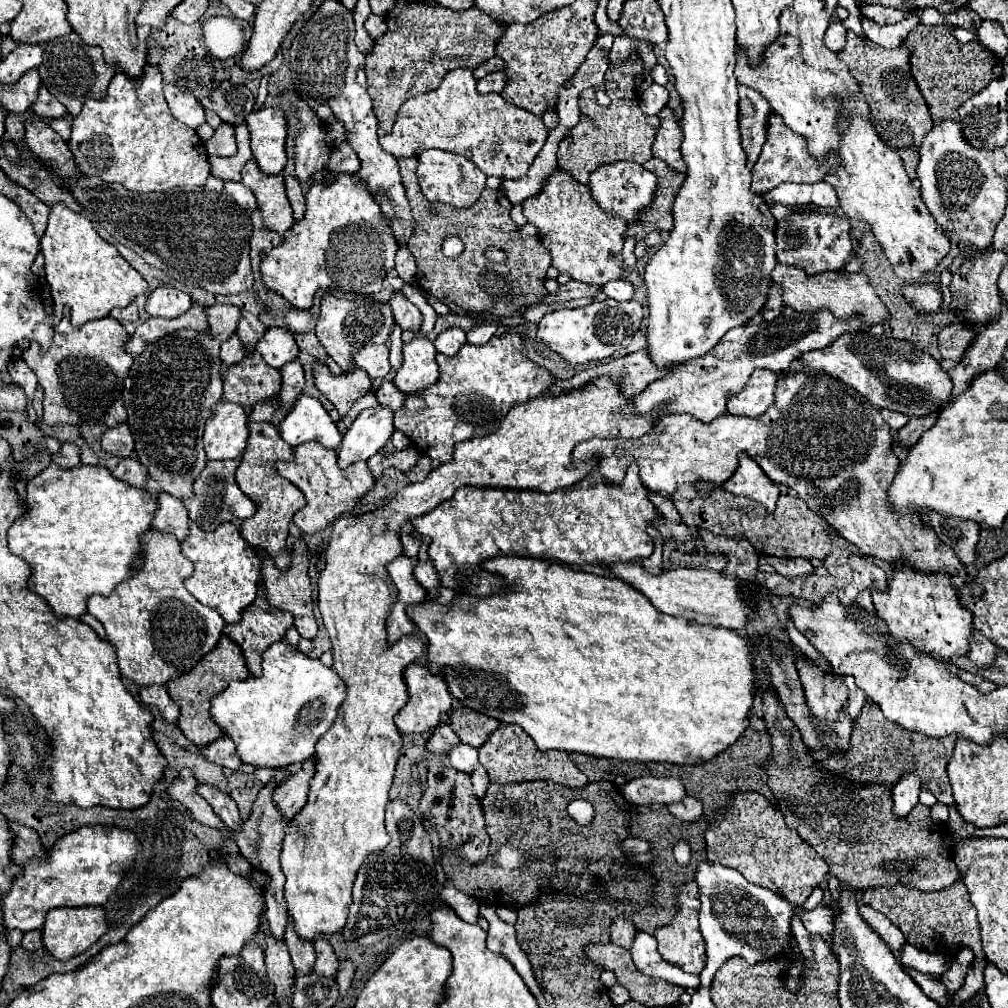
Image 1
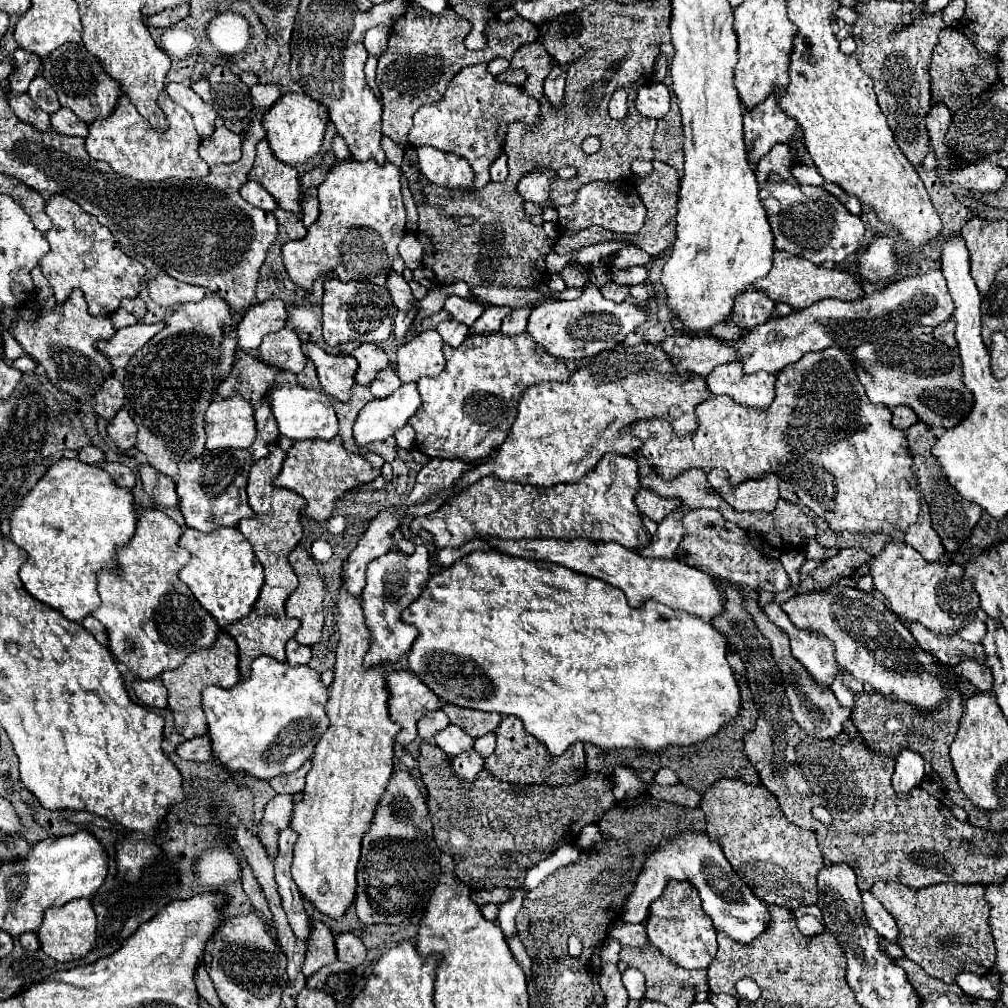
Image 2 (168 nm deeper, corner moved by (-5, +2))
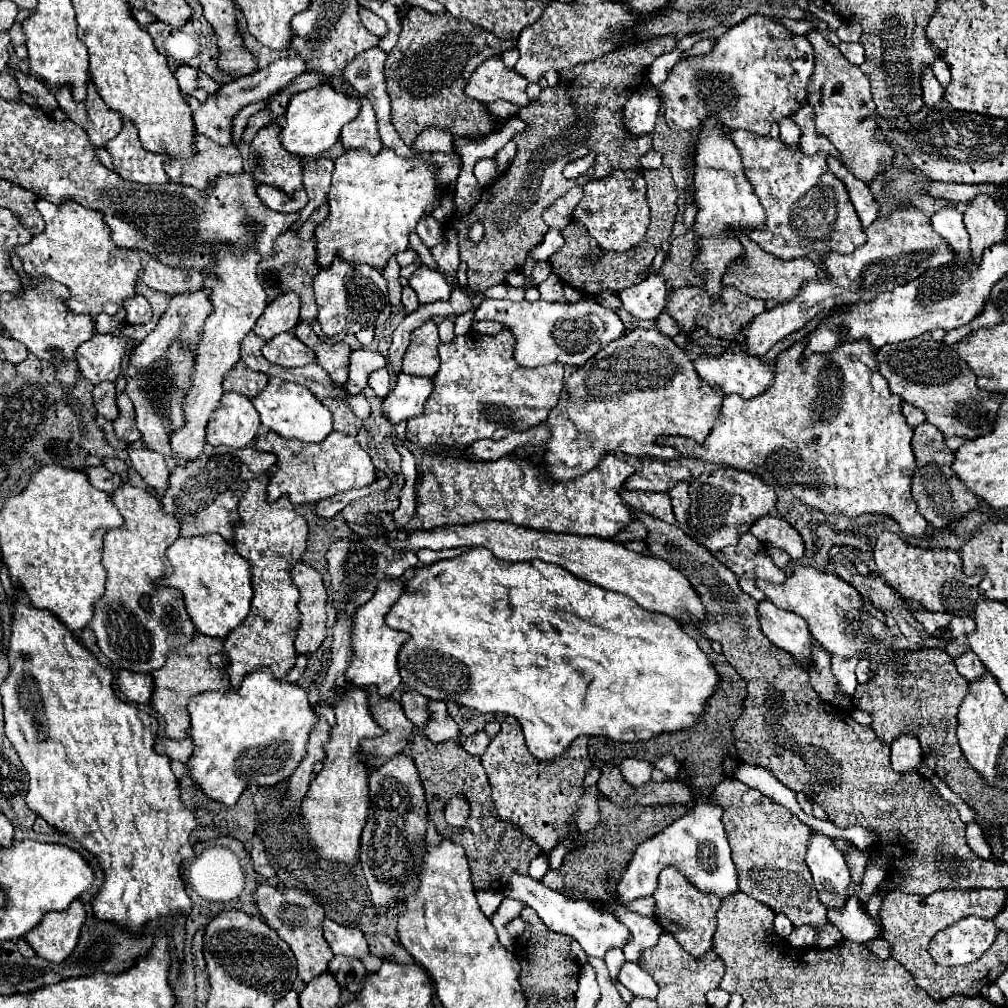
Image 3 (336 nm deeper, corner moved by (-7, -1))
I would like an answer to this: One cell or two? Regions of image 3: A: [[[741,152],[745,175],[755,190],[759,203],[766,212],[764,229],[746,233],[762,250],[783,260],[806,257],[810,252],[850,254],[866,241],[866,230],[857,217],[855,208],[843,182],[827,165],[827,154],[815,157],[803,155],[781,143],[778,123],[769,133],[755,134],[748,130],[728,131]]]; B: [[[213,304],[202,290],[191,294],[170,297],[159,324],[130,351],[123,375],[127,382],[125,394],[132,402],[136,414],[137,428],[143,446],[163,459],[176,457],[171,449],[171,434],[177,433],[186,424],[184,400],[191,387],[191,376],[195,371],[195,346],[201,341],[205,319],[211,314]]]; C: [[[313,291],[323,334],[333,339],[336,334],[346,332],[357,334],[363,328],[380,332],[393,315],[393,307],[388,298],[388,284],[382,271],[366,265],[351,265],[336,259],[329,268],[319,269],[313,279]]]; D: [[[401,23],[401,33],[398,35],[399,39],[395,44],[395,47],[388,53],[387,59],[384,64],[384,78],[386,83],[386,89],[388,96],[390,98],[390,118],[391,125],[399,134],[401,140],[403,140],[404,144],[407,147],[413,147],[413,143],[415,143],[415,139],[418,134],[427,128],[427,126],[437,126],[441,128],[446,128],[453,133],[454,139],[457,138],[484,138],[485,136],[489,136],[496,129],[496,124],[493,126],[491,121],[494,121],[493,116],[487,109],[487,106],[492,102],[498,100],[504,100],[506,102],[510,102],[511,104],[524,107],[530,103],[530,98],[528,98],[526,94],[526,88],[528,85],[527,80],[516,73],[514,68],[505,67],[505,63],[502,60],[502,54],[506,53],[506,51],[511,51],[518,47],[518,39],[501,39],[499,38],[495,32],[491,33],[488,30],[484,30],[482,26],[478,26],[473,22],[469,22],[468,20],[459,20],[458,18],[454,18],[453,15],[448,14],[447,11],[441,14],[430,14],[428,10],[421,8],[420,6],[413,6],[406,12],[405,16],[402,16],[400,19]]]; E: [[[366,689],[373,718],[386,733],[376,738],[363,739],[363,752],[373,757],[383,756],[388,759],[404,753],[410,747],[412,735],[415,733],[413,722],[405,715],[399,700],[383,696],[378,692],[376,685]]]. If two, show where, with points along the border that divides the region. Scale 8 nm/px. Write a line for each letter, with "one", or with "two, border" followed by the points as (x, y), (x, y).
A: one
B: one
C: one
D: two, border (501, 57), (491, 57), (484, 61), (469, 76), (463, 88), (468, 97), (486, 107)
E: one

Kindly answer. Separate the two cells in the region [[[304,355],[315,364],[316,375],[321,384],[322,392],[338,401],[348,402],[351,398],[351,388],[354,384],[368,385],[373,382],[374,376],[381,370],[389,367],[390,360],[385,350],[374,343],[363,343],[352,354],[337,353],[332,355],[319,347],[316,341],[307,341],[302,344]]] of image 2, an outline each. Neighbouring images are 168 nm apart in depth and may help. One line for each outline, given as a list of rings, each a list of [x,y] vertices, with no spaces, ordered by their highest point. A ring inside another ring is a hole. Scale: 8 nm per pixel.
[[[316,341],[304,342],[302,349],[308,360],[315,364],[322,392],[338,401],[348,402],[351,398],[351,388],[355,384],[354,374],[358,367],[353,354],[340,352],[332,355],[319,347]]]
[[[363,343],[352,354],[358,364],[354,374],[355,384],[370,386],[374,376],[390,365],[385,350],[381,346],[374,345],[374,343]]]

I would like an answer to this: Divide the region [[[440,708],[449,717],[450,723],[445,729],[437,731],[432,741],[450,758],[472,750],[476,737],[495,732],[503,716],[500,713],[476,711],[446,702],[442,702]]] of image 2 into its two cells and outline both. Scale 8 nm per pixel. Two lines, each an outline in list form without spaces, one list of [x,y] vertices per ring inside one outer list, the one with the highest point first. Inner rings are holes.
[[[442,702],[440,707],[450,722],[461,727],[473,740],[485,733],[495,732],[499,725],[502,714],[495,712],[476,711]]]
[[[450,722],[445,729],[437,731],[436,735],[433,735],[432,741],[450,758],[456,758],[464,751],[474,748],[474,740],[453,722]]]

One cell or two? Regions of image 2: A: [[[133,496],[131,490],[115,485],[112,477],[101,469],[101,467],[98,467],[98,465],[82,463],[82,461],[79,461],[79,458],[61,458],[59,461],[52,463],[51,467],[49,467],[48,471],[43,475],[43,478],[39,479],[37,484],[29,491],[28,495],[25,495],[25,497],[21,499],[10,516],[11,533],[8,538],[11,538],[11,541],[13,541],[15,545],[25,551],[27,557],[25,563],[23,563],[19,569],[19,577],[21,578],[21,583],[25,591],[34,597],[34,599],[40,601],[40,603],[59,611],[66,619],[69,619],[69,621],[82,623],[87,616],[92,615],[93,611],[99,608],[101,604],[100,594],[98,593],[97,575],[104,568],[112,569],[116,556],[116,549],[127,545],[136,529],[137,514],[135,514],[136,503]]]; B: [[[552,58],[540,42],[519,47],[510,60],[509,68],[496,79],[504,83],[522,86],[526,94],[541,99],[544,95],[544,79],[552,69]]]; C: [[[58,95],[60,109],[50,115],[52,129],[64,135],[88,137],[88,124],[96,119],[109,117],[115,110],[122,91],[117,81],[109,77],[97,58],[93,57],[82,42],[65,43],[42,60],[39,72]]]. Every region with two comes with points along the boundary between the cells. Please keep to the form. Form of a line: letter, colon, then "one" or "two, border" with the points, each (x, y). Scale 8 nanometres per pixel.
A: one
B: two, border (509, 66), (522, 68), (527, 74), (524, 83), (521, 85)
C: two, border (60, 108), (67, 107), (84, 122), (88, 123)

